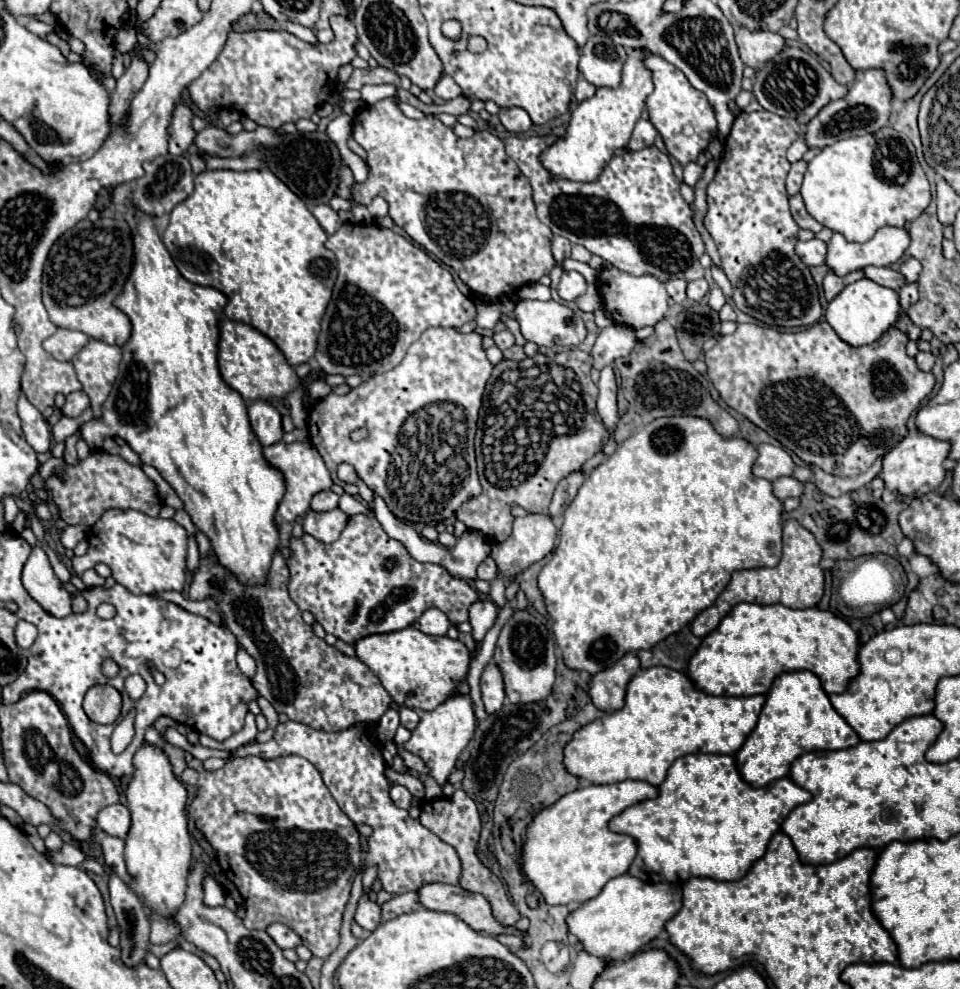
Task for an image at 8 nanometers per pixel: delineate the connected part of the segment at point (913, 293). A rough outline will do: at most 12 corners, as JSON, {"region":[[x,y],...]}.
{"region":[[905,284],[899,290],[903,314],[911,304],[915,304],[917,284]]}

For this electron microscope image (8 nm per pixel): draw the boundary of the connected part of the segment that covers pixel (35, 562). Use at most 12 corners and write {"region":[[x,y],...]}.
{"region":[[35,546],[23,586],[49,614],[71,614],[71,596]]}

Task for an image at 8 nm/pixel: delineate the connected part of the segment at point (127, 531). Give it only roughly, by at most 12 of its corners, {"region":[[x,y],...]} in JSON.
{"region":[[107,510],[73,570],[103,562],[131,594],[183,592],[187,532]]}

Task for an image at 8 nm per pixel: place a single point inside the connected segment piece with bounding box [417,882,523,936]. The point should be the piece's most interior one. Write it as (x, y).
(472, 908)

